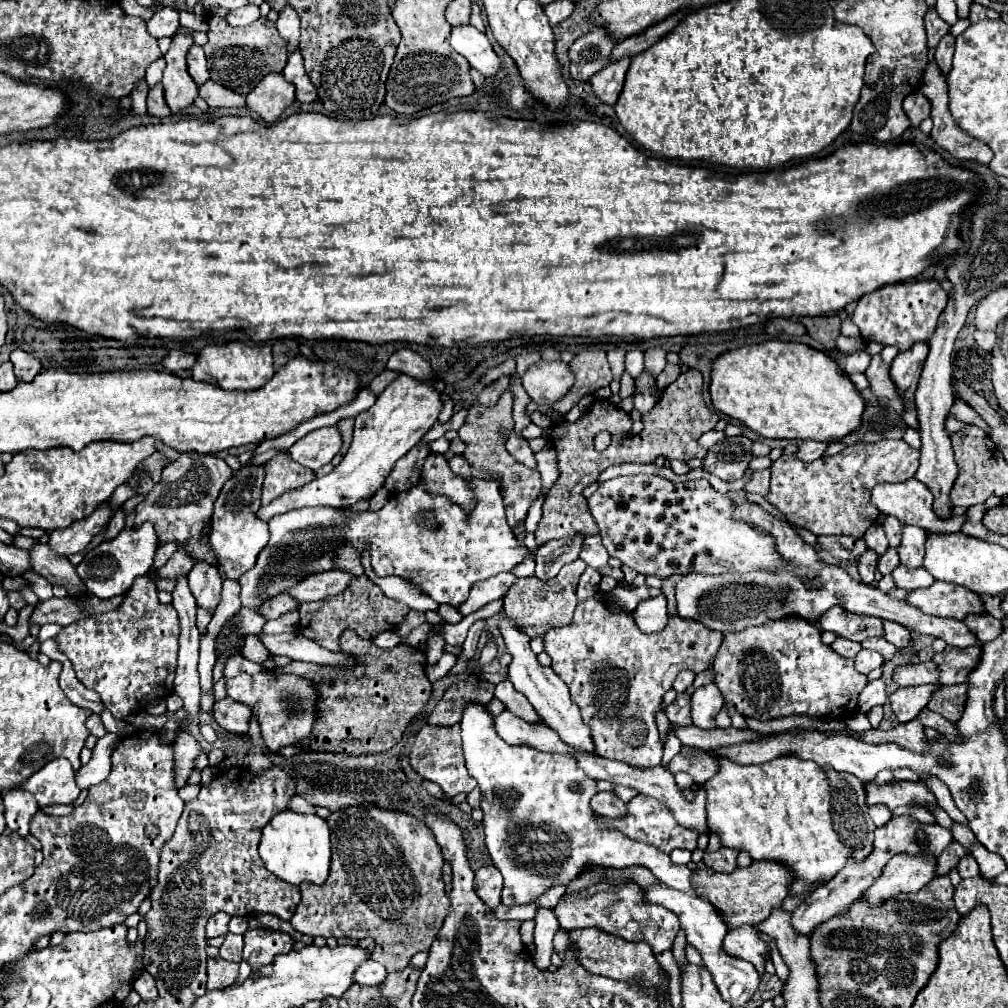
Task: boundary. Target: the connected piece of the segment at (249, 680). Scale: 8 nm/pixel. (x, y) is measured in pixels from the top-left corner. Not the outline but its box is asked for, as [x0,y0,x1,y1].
[224,648,316,752]

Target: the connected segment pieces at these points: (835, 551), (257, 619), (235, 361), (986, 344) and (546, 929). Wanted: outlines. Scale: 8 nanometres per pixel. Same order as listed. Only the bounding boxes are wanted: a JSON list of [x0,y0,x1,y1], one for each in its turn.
[[816,536,866,560],[236,610,266,634],[192,340,274,390],[974,330,996,350],[534,908,560,970]]

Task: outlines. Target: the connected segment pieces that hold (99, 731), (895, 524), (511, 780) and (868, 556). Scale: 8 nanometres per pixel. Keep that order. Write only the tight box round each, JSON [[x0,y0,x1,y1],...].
[[86,714,106,738],[882,516,902,548],[460,702,698,904],[856,548,878,584]]

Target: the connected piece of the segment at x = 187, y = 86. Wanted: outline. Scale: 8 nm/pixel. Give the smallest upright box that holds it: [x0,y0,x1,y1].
[164,34,198,114]

